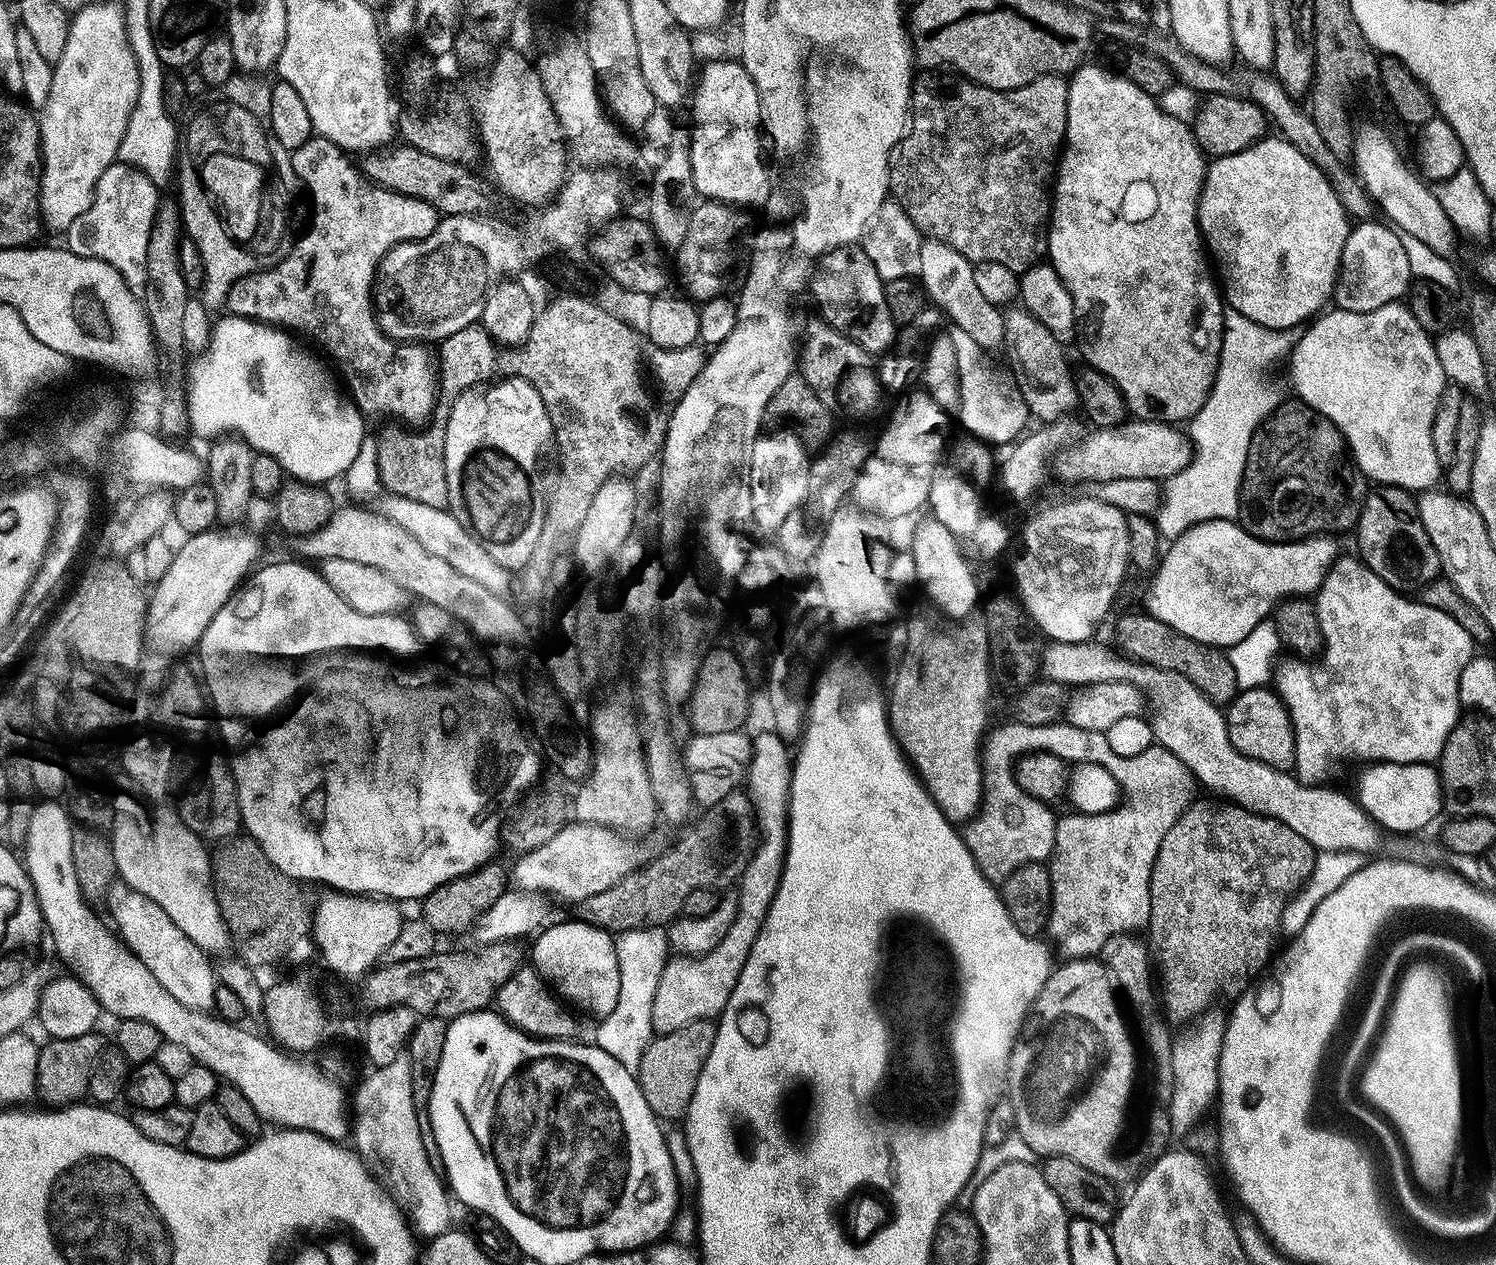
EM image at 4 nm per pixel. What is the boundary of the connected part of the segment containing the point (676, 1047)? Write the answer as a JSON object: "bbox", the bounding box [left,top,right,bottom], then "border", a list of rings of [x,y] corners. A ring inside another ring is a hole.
{"bbox":[635,1020,716,1121],"border":[[[695,1020],[673,1032],[657,1035],[646,1046],[635,1077],[650,1110],[661,1121],[679,1121],[687,1113],[715,1037],[716,1024],[712,1020]]]}

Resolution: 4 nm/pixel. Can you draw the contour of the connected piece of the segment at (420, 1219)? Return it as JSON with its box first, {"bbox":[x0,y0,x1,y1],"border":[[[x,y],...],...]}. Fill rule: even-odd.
{"bbox":[350,1055,452,1238],"border":[[[407,1055],[394,1058],[394,1062],[386,1066],[368,1070],[356,1093],[353,1096],[351,1093],[350,1112],[354,1117],[350,1124],[350,1140],[355,1151],[396,1201],[409,1225],[424,1238],[449,1231],[451,1224],[448,1223],[452,1220],[452,1208],[448,1205],[450,1192],[433,1157],[422,1146]]]}

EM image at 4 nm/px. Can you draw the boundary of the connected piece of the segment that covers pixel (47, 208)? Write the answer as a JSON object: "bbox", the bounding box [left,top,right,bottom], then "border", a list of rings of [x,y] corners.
{"bbox":[39,2,140,234],"border":[[[90,2],[86,7],[79,9],[71,17],[70,34],[66,38],[66,50],[62,50],[62,58],[52,69],[52,81],[50,82],[50,98],[46,106],[39,113],[40,121],[40,154],[42,157],[42,167],[40,170],[40,215],[43,223],[48,224],[54,231],[60,234],[67,233],[68,227],[91,206],[92,199],[96,197],[96,183],[98,178],[102,178],[104,171],[114,163],[117,163],[120,154],[120,143],[128,129],[130,114],[134,110],[136,100],[140,96],[140,68],[136,64],[136,59],[132,53],[132,43],[128,40],[128,21],[124,19],[124,8],[116,4],[96,4]]]}

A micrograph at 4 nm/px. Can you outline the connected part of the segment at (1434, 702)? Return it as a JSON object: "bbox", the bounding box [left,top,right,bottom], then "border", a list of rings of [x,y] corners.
{"bbox":[1274,555,1474,786],"border":[[[1341,555],[1326,574],[1322,586],[1314,594],[1316,617],[1322,626],[1322,638],[1324,639],[1324,650],[1318,662],[1313,662],[1308,658],[1290,658],[1292,660],[1286,661],[1285,664],[1283,661],[1279,665],[1274,676],[1274,691],[1282,698],[1282,702],[1292,719],[1294,746],[1296,747],[1294,775],[1300,783],[1309,786],[1319,785],[1323,781],[1320,779],[1327,774],[1328,767],[1335,760],[1348,760],[1351,756],[1356,760],[1364,760],[1363,762],[1432,764],[1439,761],[1446,738],[1450,734],[1450,730],[1454,730],[1458,719],[1456,708],[1461,707],[1458,682],[1462,678],[1462,670],[1466,670],[1466,662],[1470,662],[1474,655],[1474,642],[1470,638],[1470,634],[1466,634],[1466,630],[1462,630],[1462,626],[1458,626],[1458,622],[1454,622],[1454,618],[1450,618],[1450,614],[1446,614],[1442,610],[1434,610],[1434,606],[1421,604],[1416,598],[1407,600],[1404,597],[1407,595],[1391,588],[1385,580],[1378,578],[1378,574],[1374,574],[1365,566],[1363,560],[1355,555],[1352,556]]]}

